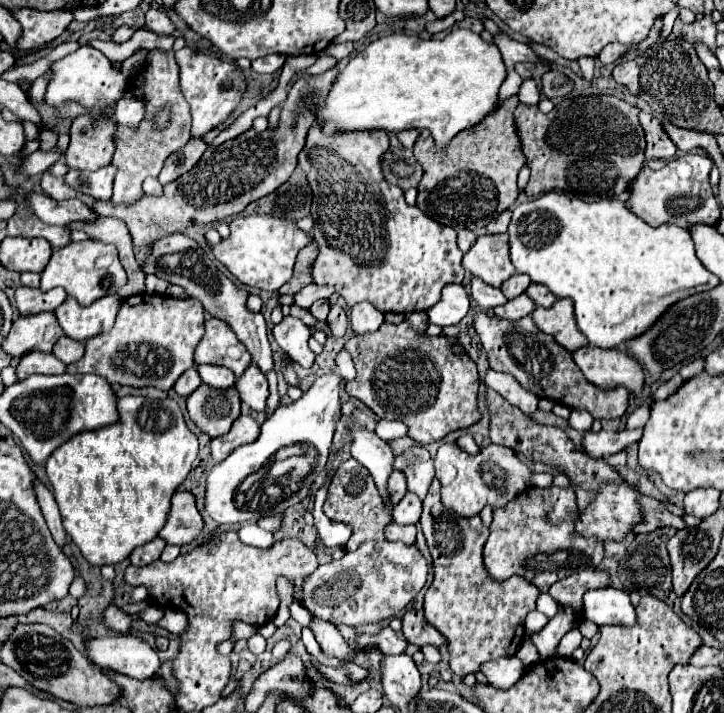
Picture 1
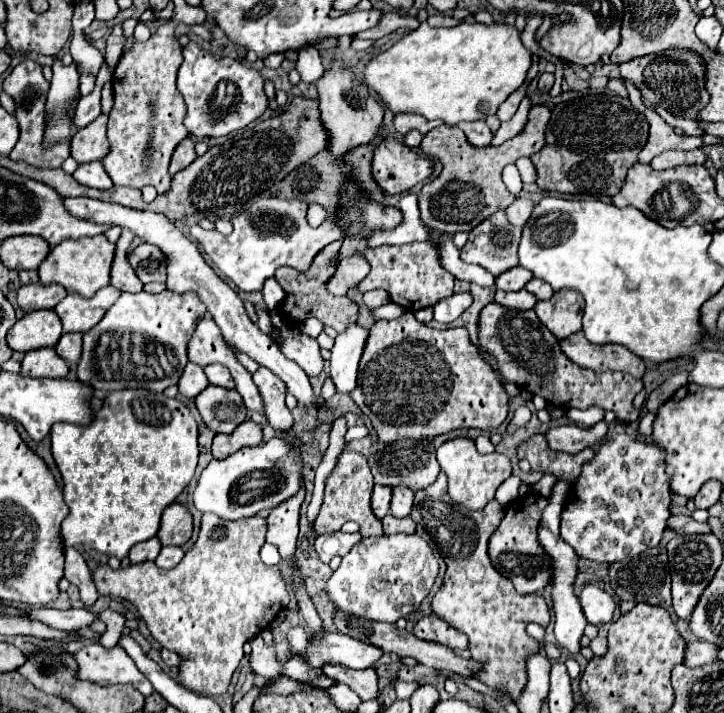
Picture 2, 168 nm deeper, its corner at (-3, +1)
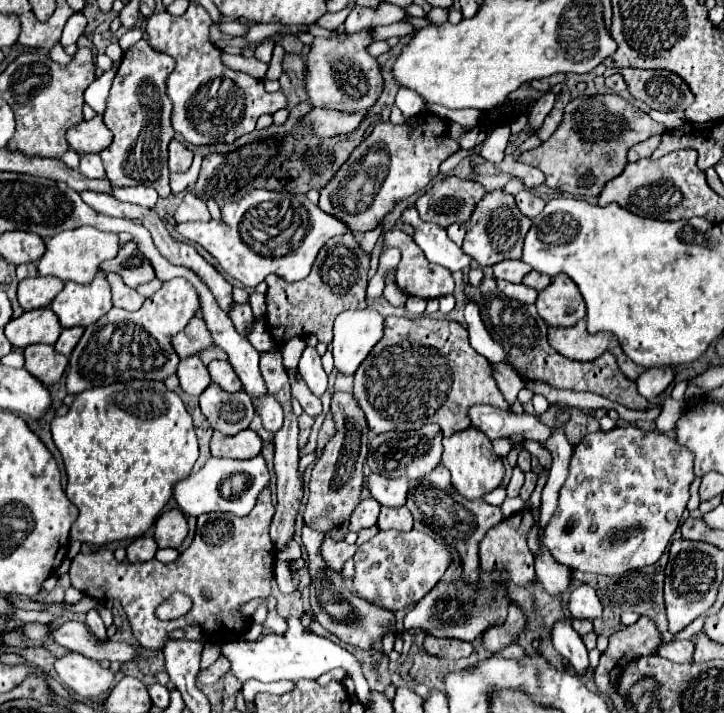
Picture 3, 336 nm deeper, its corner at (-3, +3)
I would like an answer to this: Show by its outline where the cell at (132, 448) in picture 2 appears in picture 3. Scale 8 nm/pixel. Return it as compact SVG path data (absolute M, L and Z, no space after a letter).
M134 379L86 389L76 395L66 415L52 419L50 427L68 473L66 495L80 511L72 525L70 539L82 543L106 545L144 535L172 497L172 485L190 475L192 465L198 459L198 439L192 417L182 399L170 391L164 381Z

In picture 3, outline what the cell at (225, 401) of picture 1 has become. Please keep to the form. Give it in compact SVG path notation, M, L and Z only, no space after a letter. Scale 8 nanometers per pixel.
M210 383L200 395L200 409L212 429L222 435L236 435L248 429L254 417L252 401L244 391L226 393L216 383Z

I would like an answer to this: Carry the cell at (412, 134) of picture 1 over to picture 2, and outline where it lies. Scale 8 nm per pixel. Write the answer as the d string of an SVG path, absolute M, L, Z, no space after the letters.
M400 113L400 115L394 117L394 127L396 127L396 131L398 131L400 135L410 133L412 129L420 131L422 135L426 135L430 129L434 129L434 127L438 127L438 125L440 125L438 119L436 119L436 121L428 121L428 119L420 117L420 115L412 115L412 113Z

